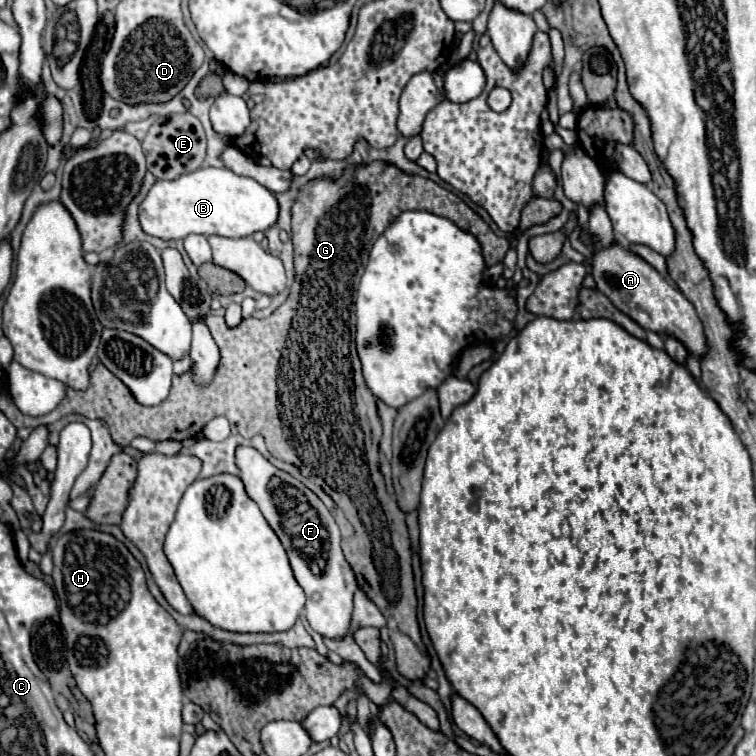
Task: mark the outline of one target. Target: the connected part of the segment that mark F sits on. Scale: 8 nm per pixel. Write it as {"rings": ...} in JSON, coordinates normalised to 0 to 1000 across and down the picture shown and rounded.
{"rings":[[[324,590],[313,593],[313,614],[319,619],[319,632],[324,638],[327,653],[332,656],[332,661],[340,664],[340,669],[348,677],[351,688],[366,704],[369,714],[374,717],[374,722],[377,722],[377,728],[382,733],[382,743],[385,743],[385,751],[390,757],[390,765],[393,765],[396,775],[401,778],[401,783],[406,788],[406,796],[403,796],[406,823],[411,825],[411,831],[417,836],[422,836],[430,844],[446,844],[448,847],[448,844],[459,841],[462,831],[464,831],[467,786],[472,780],[472,770],[470,770],[470,759],[467,759],[464,749],[454,738],[454,730],[451,730],[451,706],[448,706],[448,698],[446,698],[438,677],[427,669],[427,664],[411,648],[406,648],[396,635],[385,632],[380,624],[366,622],[340,595],[324,593]]]}

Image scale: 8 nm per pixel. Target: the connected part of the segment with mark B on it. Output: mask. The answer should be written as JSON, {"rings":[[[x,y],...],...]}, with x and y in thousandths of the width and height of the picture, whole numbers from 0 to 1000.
{"rings":[[[263,222],[250,230],[239,230],[231,238],[205,238],[194,262],[184,270],[184,296],[194,312],[213,315],[213,317],[242,317],[250,310],[269,310],[269,312],[300,312],[300,315],[321,315],[340,304],[351,307],[366,291],[366,265],[361,262],[358,251],[337,241],[335,235],[313,233],[300,222]]]}

